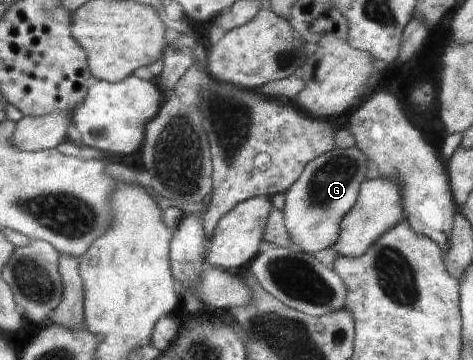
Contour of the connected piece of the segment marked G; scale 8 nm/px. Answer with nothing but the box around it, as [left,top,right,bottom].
[283,145,369,253]

